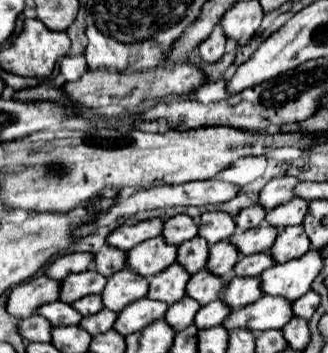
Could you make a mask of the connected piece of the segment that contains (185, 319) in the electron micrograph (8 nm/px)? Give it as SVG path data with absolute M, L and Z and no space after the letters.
M183 297L181 301L169 305L169 309L165 313L165 321L175 331L183 331L185 327L189 327L193 323L193 317L197 311L199 311L199 305L195 305L195 301L191 301L189 297Z

